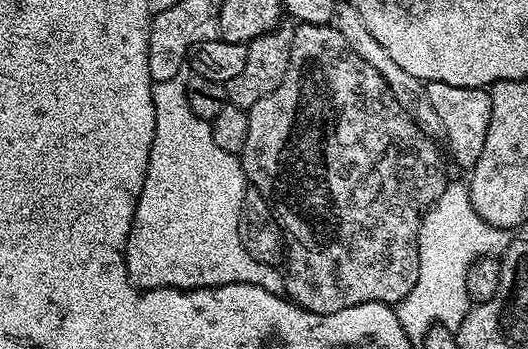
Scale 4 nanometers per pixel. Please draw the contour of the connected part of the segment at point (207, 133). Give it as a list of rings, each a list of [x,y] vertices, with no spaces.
[[[182,74],[169,81],[155,83],[151,89],[155,128],[153,145],[149,149],[149,165],[145,185],[137,201],[131,232],[127,238],[127,276],[140,289],[155,293],[160,289],[174,289],[179,293],[195,291],[199,287],[220,287],[234,283],[261,285],[261,289],[279,293],[285,279],[269,263],[259,263],[245,249],[239,236],[241,205],[249,186],[239,155],[225,153],[213,141],[208,120],[197,117],[187,100],[187,79]]]

